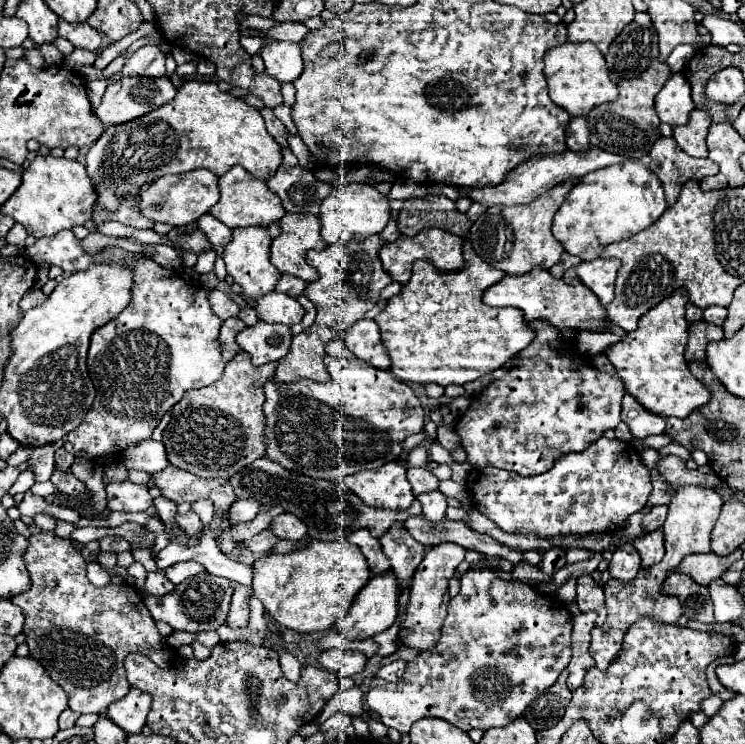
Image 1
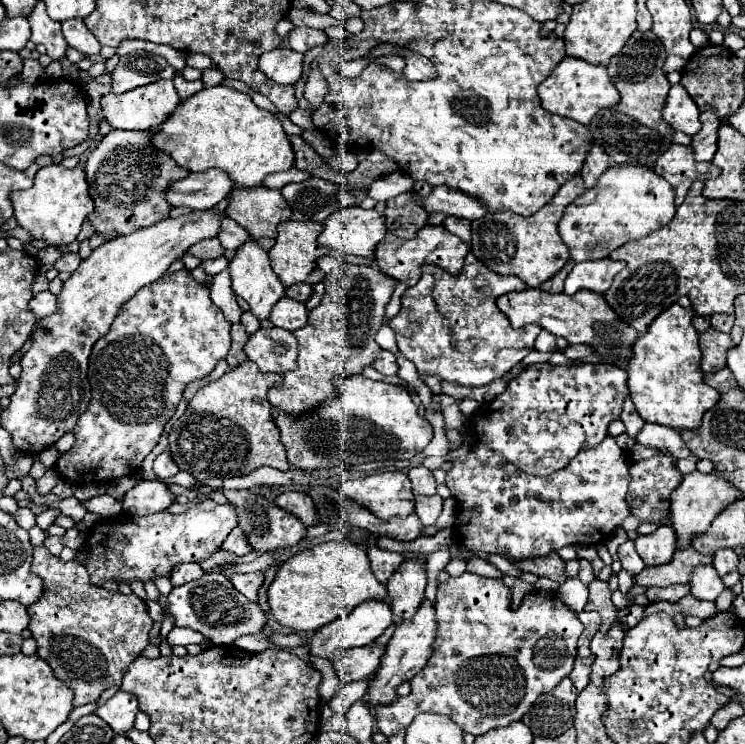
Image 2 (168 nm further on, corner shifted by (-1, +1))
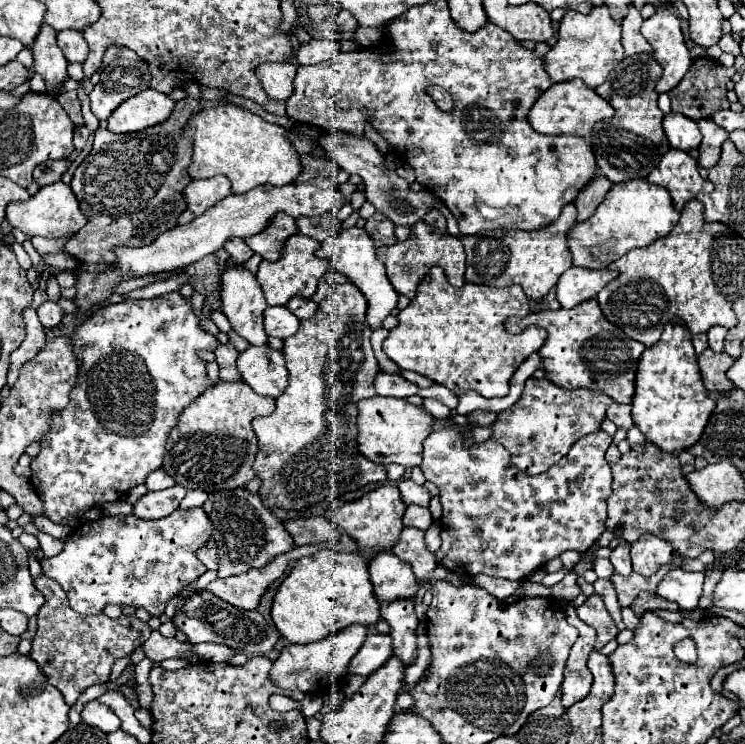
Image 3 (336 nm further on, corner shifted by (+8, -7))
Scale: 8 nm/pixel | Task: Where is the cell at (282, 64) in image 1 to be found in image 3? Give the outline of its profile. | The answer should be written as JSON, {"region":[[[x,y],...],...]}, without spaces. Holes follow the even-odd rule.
{"region":[[[270,62],[270,64],[258,66],[256,74],[270,98],[286,100],[294,90],[292,82],[296,76],[296,68],[298,66],[288,64],[288,62]]]}

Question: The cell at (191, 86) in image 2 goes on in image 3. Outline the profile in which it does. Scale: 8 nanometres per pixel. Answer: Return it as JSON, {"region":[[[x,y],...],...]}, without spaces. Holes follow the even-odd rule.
{"region":[[[190,96],[176,102],[170,118],[166,122],[160,122],[152,128],[146,128],[142,132],[132,134],[112,134],[108,130],[96,130],[94,142],[90,154],[82,160],[82,164],[74,170],[72,176],[72,190],[80,202],[82,214],[88,218],[86,226],[68,240],[64,246],[64,252],[72,254],[84,264],[108,264],[114,262],[114,246],[144,246],[150,244],[158,234],[170,230],[178,216],[186,210],[186,204],[182,202],[182,192],[190,184],[190,176],[186,172],[190,160],[192,160],[192,142],[184,140],[180,136],[180,130],[186,126],[192,112],[202,110],[198,102]]]}

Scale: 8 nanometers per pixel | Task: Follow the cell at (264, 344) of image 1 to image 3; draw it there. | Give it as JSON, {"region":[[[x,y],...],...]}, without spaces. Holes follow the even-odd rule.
{"region":[[[250,346],[238,356],[242,380],[258,394],[278,398],[288,386],[288,368],[280,350],[266,346]]]}

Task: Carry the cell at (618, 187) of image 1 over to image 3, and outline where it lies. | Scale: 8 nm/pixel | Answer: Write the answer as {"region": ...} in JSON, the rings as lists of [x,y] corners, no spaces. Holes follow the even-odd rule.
{"region":[[[630,180],[614,184],[602,206],[586,220],[576,222],[568,232],[568,250],[572,264],[582,268],[606,268],[632,248],[646,246],[666,236],[678,222],[678,212],[672,206],[668,190],[650,184],[648,180]]]}

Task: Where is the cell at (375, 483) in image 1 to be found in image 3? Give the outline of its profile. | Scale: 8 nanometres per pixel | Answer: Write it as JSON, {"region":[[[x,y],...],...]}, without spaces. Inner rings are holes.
{"region":[[[382,484],[374,490],[370,490],[368,494],[364,494],[362,498],[358,498],[358,502],[346,502],[344,506],[340,506],[332,518],[332,522],[346,530],[348,536],[352,536],[358,546],[364,550],[366,558],[372,558],[374,554],[382,552],[382,550],[390,550],[392,544],[398,540],[400,530],[404,528],[402,524],[402,514],[406,510],[406,504],[402,502],[398,488],[392,484]]]}

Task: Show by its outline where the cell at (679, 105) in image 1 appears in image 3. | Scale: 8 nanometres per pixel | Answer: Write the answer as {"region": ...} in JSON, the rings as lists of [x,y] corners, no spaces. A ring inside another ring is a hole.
{"region":[[[668,112],[664,116],[662,126],[664,126],[664,132],[666,132],[672,148],[692,150],[692,148],[698,148],[698,144],[702,140],[702,134],[700,134],[696,122],[690,122],[690,118],[682,118],[682,114]]]}

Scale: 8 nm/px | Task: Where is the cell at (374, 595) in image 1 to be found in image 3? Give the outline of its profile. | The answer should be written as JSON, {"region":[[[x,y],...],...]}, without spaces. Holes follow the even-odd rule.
{"region":[[[348,626],[336,634],[330,634],[318,642],[310,644],[288,644],[282,648],[280,658],[274,662],[270,670],[270,678],[276,682],[276,686],[284,690],[300,690],[300,692],[314,692],[316,684],[326,676],[344,676],[348,662],[352,656],[360,650],[362,642],[370,634],[370,628],[366,626]]]}

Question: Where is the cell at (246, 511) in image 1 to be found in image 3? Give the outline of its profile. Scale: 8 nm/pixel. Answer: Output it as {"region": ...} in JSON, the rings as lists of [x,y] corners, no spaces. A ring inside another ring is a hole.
{"region":[[[202,508],[174,510],[162,520],[140,520],[134,514],[130,516],[102,516],[94,522],[84,522],[74,530],[66,540],[62,552],[54,558],[44,558],[42,570],[46,576],[54,578],[64,592],[68,594],[70,606],[80,614],[100,614],[106,604],[146,608],[150,614],[160,616],[168,598],[178,594],[184,586],[194,582],[206,572],[206,566],[198,560],[196,552],[206,546],[212,538],[212,522]]]}

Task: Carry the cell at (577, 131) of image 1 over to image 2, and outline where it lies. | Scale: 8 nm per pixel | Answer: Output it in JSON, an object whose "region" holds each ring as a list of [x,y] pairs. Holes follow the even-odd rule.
{"region":[[[591,146],[589,154],[587,154],[587,162],[583,166],[583,172],[581,172],[581,178],[585,182],[585,188],[593,188],[599,180],[599,176],[609,168],[609,158],[607,154],[603,154],[603,148],[601,146]]]}

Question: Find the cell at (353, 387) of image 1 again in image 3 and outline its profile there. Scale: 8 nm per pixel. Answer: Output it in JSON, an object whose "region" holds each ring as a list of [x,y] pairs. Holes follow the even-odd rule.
{"region":[[[374,396],[358,402],[358,452],[376,464],[402,464],[404,468],[420,466],[422,462],[422,442],[430,434],[432,416],[424,412],[422,406],[412,406],[404,398]]]}

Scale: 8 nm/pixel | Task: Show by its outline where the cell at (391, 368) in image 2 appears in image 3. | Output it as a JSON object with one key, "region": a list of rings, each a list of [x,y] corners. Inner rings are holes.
{"region":[[[380,372],[374,380],[374,388],[376,394],[380,396],[396,396],[396,398],[408,398],[418,394],[418,386],[406,382],[402,376],[398,374],[388,374],[388,372]]]}

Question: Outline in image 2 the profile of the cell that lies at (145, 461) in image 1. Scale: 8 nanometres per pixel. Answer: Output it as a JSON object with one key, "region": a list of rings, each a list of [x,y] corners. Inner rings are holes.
{"region":[[[163,452],[155,458],[155,464],[153,464],[153,472],[157,478],[171,478],[179,472],[177,464],[171,460],[171,454],[169,452]]]}

